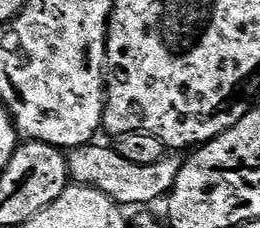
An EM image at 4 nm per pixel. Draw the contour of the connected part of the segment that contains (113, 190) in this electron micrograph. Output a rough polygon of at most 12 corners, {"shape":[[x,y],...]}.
{"shape":[[93,141],[67,152],[73,184],[125,208],[163,200],[179,154],[152,165],[118,157]]}

